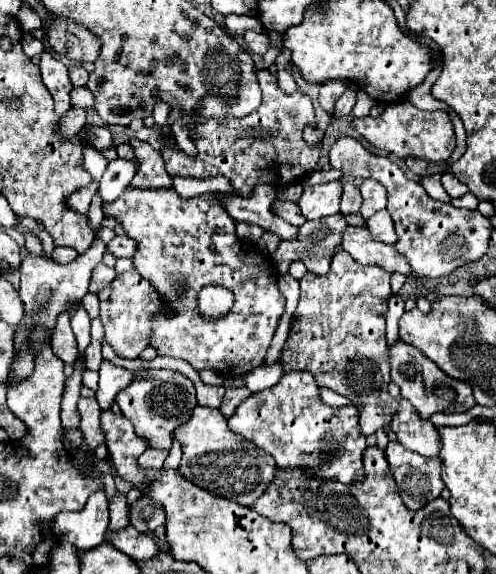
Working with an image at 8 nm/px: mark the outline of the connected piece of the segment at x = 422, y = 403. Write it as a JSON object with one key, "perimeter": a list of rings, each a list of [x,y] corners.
{"perimeter":[[[403,340],[389,344],[389,362],[391,362],[391,380],[401,388],[401,396],[407,398],[423,418],[429,418],[435,412],[447,412],[447,414],[467,412],[475,404],[471,386],[467,382],[449,378],[419,348],[413,348]]]}

